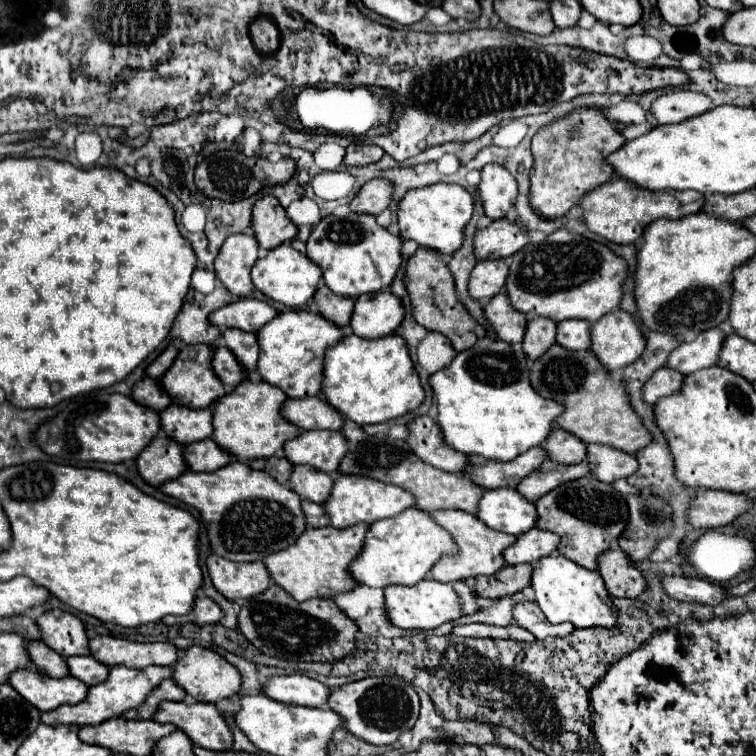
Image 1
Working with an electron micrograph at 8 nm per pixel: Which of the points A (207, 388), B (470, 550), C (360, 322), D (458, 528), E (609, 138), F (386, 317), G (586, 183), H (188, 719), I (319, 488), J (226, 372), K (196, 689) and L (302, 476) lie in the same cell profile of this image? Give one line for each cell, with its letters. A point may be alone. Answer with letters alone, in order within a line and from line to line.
A
B D
C F
E G
H
I L
J
K

